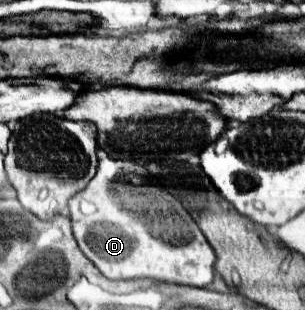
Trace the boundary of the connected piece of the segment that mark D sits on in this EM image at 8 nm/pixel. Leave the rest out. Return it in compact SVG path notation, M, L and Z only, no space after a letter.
M100 159L98 173L88 183L86 189L76 193L70 199L70 219L74 237L82 249L82 253L106 275L108 279L152 279L174 285L190 285L190 287L206 287L214 279L214 263L216 255L204 233L192 219L190 225L184 227L184 237L176 237L174 241L164 239L138 239L140 233L148 231L146 223L132 209L122 207L116 199L114 183L118 179L116 159Z

